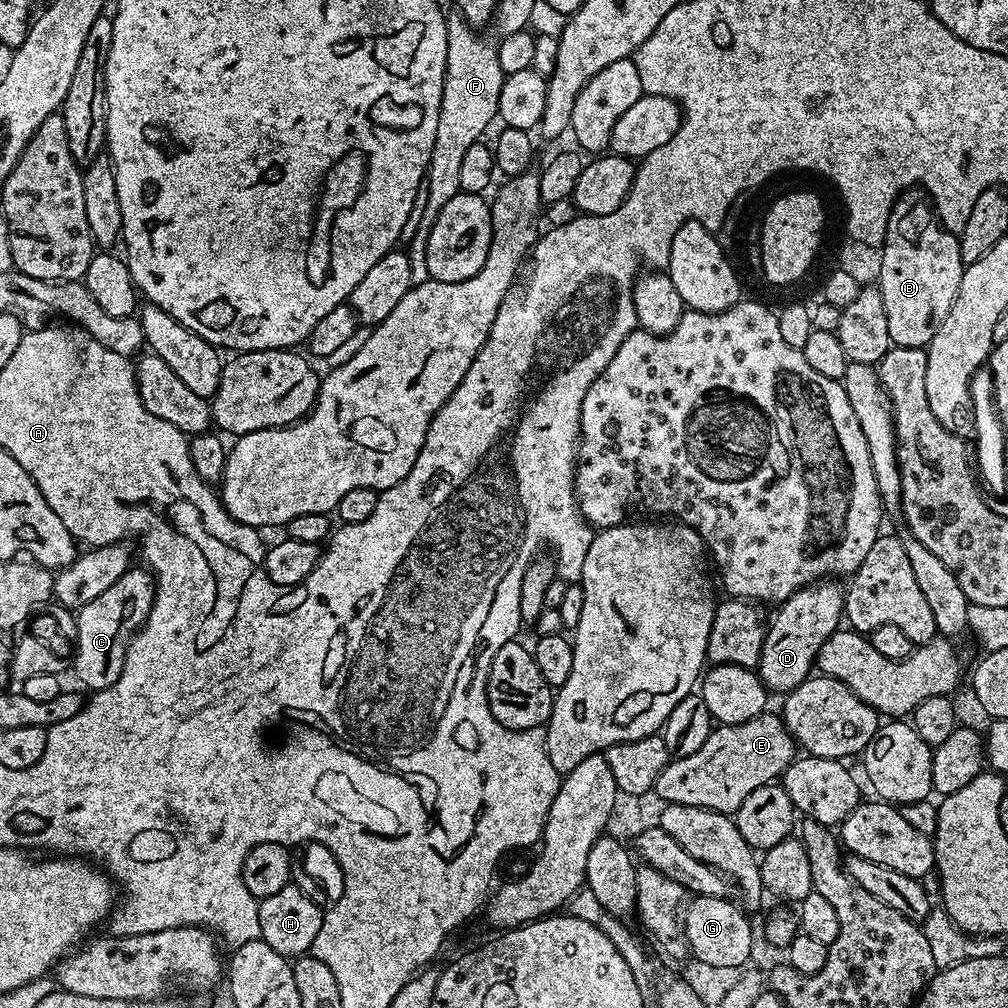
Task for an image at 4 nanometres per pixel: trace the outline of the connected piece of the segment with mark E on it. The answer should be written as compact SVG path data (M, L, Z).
M765 710L760 715L750 718L741 724L722 724L713 727L712 733L694 750L694 754L676 756L669 759L667 766L658 774L655 795L661 796L661 801L671 804L686 804L713 808L716 812L735 814L746 802L746 794L758 790L758 786L771 784L783 777L786 766L797 755L798 745L785 721L772 710Z

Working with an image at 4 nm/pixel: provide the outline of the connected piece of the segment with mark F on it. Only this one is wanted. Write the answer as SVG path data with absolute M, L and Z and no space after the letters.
M452 10L446 16L448 29L446 30L446 70L444 71L444 85L442 86L442 102L440 103L440 113L438 114L438 134L434 134L434 150L430 154L428 171L426 173L426 210L422 214L422 222L418 222L416 236L421 241L427 242L430 238L430 230L434 222L438 222L438 214L450 198L454 198L460 193L460 174L462 158L466 155L466 150L474 146L481 139L480 136L492 124L492 119L497 119L500 111L500 91L504 85L506 73L498 62L496 53L497 45L491 44L484 36L479 36L477 29L468 23L465 16L461 16L459 11Z

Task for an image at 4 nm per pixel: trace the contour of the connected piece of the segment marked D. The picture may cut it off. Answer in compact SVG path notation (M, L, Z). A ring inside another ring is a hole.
M832 578L807 584L775 609L776 617L770 620L764 633L758 665L758 675L769 693L786 694L813 675L817 654L842 624L845 589L836 584L839 583Z

